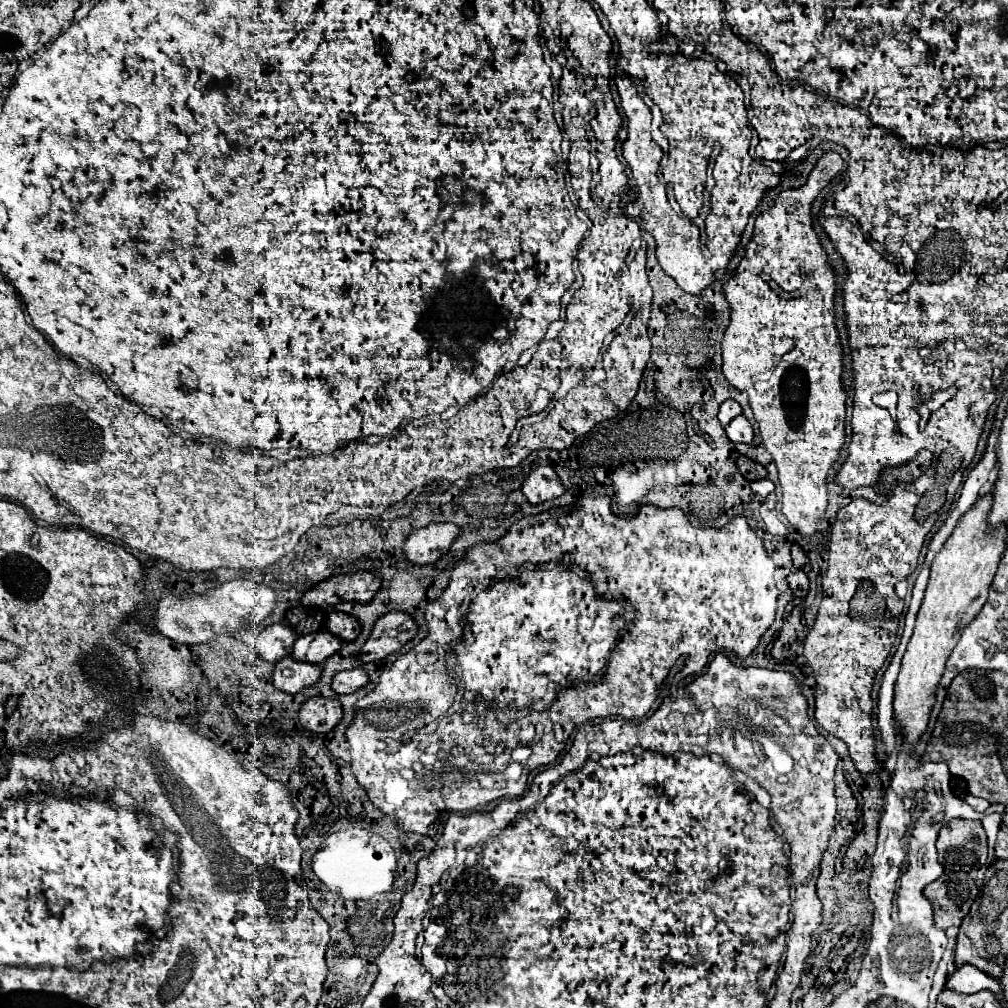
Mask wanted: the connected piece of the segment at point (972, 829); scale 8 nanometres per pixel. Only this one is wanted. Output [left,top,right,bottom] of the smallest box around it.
[937,819,987,871]

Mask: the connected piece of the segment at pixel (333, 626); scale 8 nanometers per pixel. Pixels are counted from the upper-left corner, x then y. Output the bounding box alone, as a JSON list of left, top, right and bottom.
[325,611,361,641]

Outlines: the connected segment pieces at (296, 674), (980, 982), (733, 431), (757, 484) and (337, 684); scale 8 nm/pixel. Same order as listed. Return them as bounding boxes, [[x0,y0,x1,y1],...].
[[273,657,323,695],[945,965,1003,999],[725,415,753,443],[751,479,775,503],[333,669,369,693]]

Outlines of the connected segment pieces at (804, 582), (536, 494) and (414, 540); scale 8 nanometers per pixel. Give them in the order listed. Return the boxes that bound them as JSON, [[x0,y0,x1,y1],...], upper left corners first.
[[787,571,809,597],[523,467,565,505],[405,523,461,565]]

